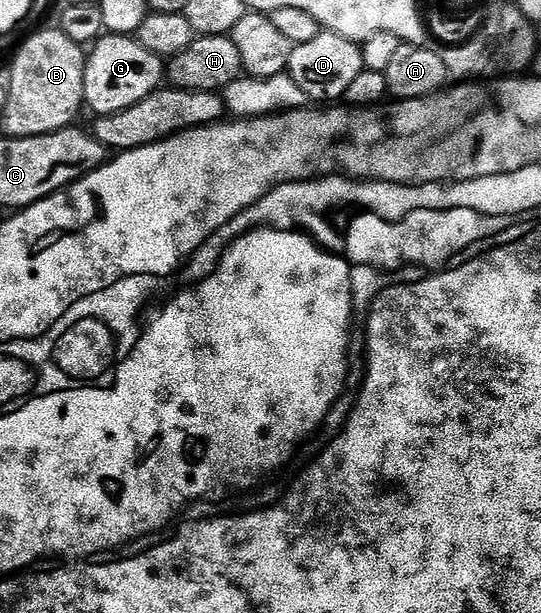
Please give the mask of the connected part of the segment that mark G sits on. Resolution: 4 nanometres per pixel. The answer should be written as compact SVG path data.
M108 34L90 48L86 60L83 97L86 106L92 107L96 116L112 115L129 109L129 105L137 105L160 90L165 79L164 60L149 53L149 49L142 47L135 37Z

